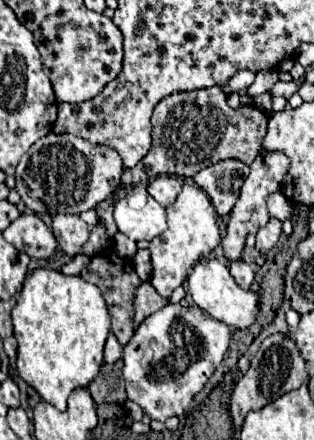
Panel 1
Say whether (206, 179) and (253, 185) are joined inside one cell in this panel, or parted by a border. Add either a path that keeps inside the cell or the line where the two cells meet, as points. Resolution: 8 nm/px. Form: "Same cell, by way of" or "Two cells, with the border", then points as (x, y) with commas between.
Two cells, with the border (227, 217), (229, 213), (232, 211), (232, 208), (234, 207), (236, 200), (239, 198), (244, 180), (248, 177), (250, 171), (249, 165)

